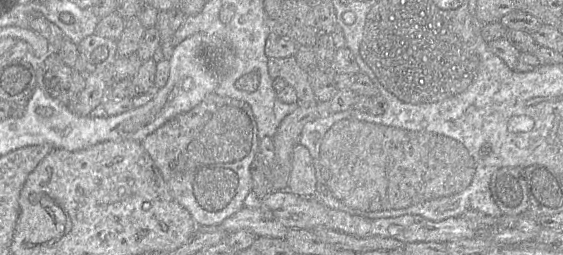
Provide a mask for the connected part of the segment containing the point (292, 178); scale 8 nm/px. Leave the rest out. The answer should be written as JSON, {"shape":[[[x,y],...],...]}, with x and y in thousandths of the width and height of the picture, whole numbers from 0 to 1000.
{"shape":[[[528,561],[519,596],[519,647],[508,745],[519,761],[556,776],[563,702],[554,616],[547,584]]]}

